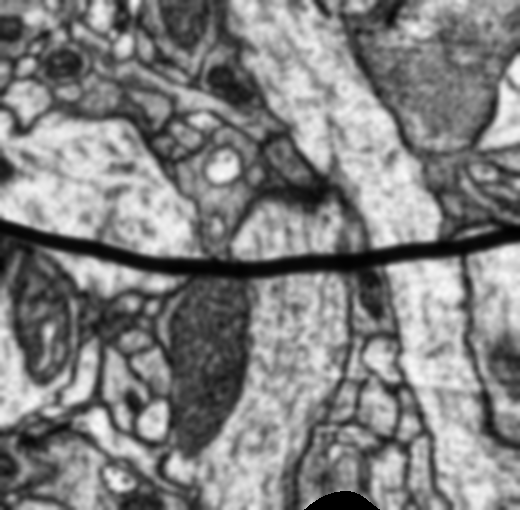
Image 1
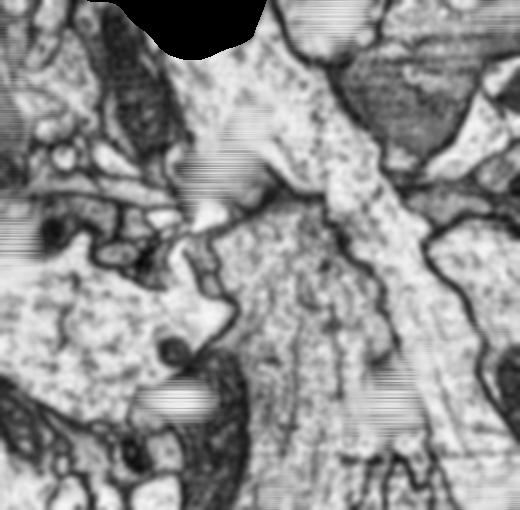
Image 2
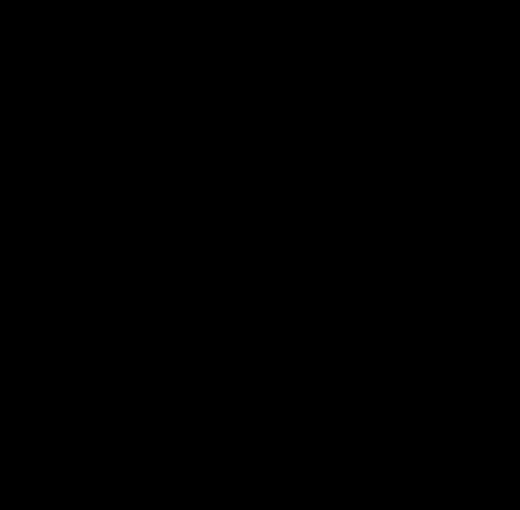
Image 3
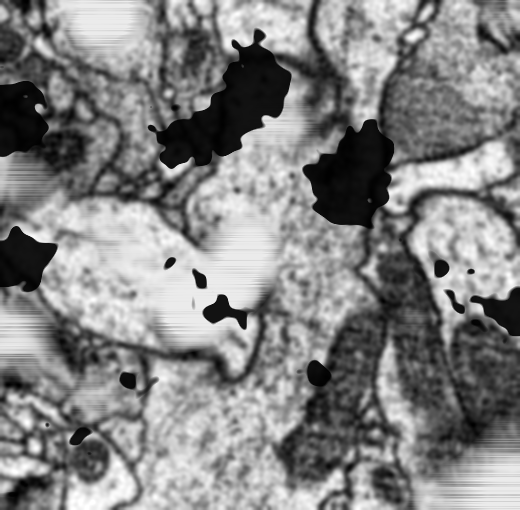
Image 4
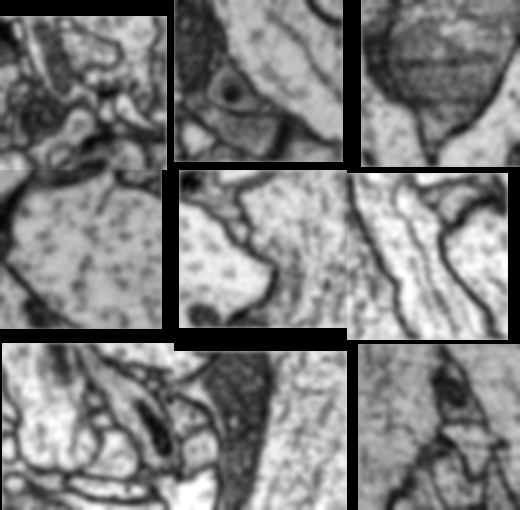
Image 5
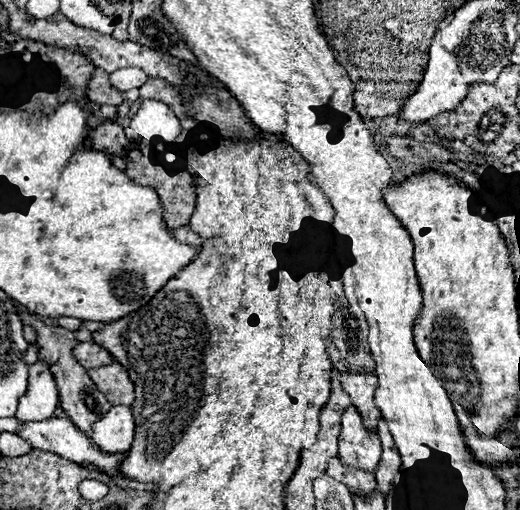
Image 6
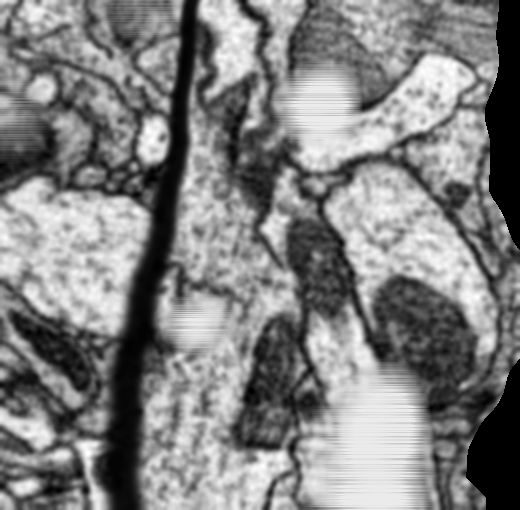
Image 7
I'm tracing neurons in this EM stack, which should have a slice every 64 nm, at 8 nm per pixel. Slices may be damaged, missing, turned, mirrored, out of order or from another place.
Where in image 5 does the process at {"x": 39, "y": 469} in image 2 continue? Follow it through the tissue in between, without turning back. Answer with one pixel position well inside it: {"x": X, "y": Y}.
{"x": 43, "y": 374}

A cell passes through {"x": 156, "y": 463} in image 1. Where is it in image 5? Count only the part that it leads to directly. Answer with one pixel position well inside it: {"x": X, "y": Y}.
{"x": 113, "y": 490}

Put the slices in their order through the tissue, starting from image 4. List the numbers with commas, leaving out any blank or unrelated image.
4, 7, 5, 2, 6, 1

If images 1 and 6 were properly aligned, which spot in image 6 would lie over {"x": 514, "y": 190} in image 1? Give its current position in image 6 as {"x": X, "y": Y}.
{"x": 455, "y": 152}

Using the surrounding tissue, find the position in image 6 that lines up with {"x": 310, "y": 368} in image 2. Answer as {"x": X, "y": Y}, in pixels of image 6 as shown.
{"x": 278, "y": 316}

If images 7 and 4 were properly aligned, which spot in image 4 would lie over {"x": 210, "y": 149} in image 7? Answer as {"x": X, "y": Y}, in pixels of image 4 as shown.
{"x": 305, "y": 192}

